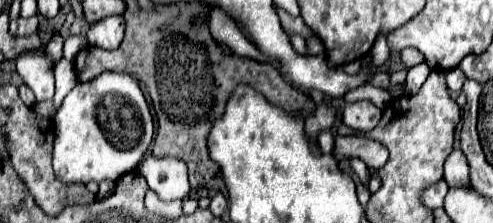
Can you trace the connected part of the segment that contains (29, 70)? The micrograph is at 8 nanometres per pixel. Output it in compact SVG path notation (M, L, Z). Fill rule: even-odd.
M26 52L18 56L16 68L24 84L34 92L38 102L52 100L54 96L52 60L44 52Z

